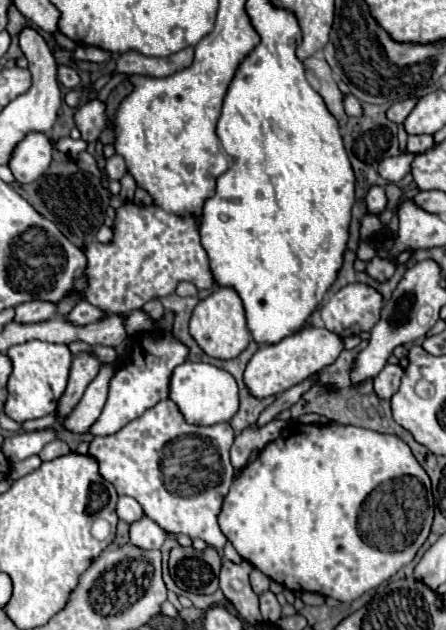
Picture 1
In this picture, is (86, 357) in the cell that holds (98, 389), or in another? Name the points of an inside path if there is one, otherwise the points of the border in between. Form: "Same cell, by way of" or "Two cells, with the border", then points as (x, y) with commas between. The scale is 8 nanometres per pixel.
Two cells, with the border (62, 419), (66, 418), (80, 402), (88, 385), (98, 375), (101, 365)

